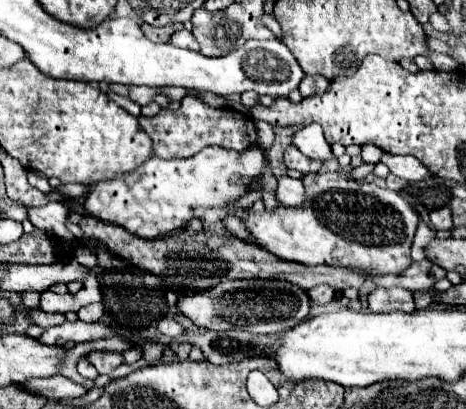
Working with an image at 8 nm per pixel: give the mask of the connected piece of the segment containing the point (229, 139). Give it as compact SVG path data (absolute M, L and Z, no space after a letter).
M183 97L179 109L161 109L155 117L139 115L139 125L147 131L153 139L153 151L161 159L173 157L191 157L207 145L219 145L235 151L245 151L257 145L257 129L255 121L239 111L233 109L213 109L197 97Z

